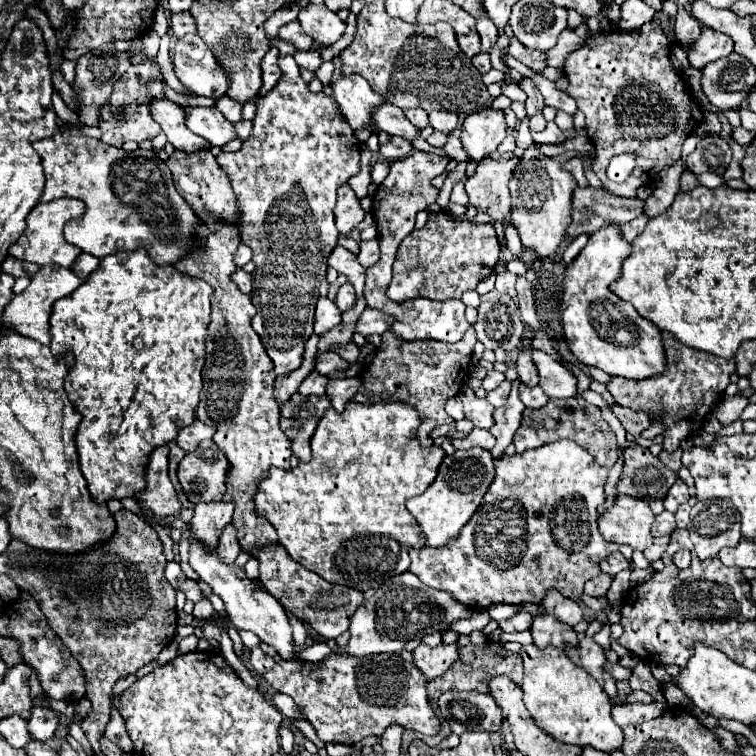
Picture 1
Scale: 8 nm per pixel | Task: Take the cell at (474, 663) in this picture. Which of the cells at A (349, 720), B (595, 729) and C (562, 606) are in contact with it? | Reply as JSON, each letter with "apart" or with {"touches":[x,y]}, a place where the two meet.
{"A":{"touches":[426,688]},"B":{"touches":[522,667]},"C":"apart"}

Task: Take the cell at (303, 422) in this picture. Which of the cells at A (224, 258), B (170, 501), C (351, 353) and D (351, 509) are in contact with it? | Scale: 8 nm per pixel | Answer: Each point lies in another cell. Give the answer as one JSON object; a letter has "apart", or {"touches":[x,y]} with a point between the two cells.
{"A":{"touches":[284,431]},"B":"apart","C":"apart","D":{"touches":[313,434]}}

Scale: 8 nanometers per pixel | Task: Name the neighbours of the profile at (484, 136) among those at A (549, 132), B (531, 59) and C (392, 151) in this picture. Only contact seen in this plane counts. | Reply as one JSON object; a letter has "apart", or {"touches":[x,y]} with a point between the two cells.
{"A":"apart","B":"apart","C":"apart"}

